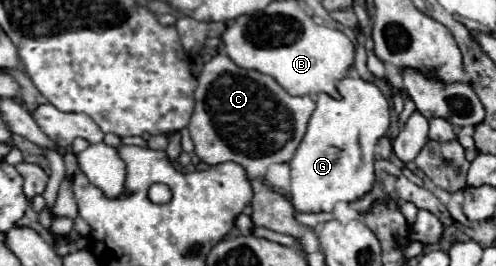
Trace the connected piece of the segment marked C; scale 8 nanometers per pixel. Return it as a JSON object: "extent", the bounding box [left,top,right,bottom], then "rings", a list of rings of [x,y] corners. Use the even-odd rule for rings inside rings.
{"extent":[189,54,315,180],"rings":[[[219,54],[215,58],[217,60],[209,60],[203,66],[199,74],[199,86],[195,90],[195,110],[189,122],[189,132],[195,144],[195,154],[207,166],[217,166],[223,162],[237,162],[245,168],[249,180],[263,178],[269,164],[283,164],[293,158],[307,130],[311,112],[315,110],[315,102],[311,100],[311,96],[287,94],[271,76],[265,76],[255,70],[243,70],[235,66],[225,54]]]}

